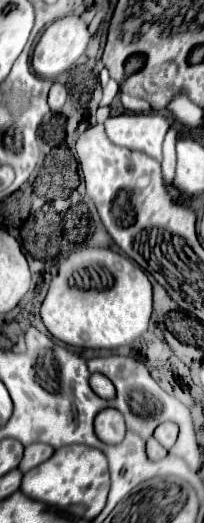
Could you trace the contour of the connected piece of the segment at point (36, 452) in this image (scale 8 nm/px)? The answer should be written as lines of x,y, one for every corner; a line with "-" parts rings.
30,444
30,446
26,446
24,458
22,458
22,462
20,462
18,468
20,468
22,474
26,474
26,472
32,470
34,466
46,462
52,454
54,454
54,448
48,446
48,444

